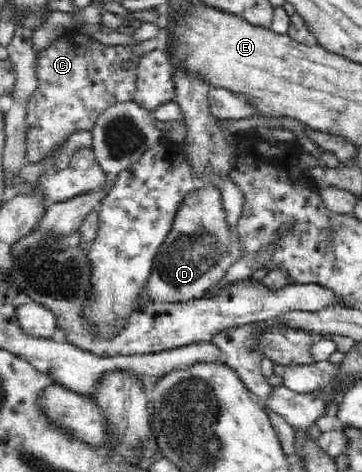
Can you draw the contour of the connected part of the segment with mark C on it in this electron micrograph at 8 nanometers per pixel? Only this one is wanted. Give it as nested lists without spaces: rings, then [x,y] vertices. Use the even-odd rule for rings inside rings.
[[[68,30],[63,38],[51,42],[47,48],[39,50],[39,66],[37,66],[37,88],[31,97],[27,122],[29,123],[28,160],[39,163],[39,160],[58,150],[68,138],[79,130],[91,131],[101,110],[109,104],[131,100],[135,94],[135,67],[123,69],[121,63],[131,56],[131,46],[105,45],[93,38],[88,38],[79,30]]]

